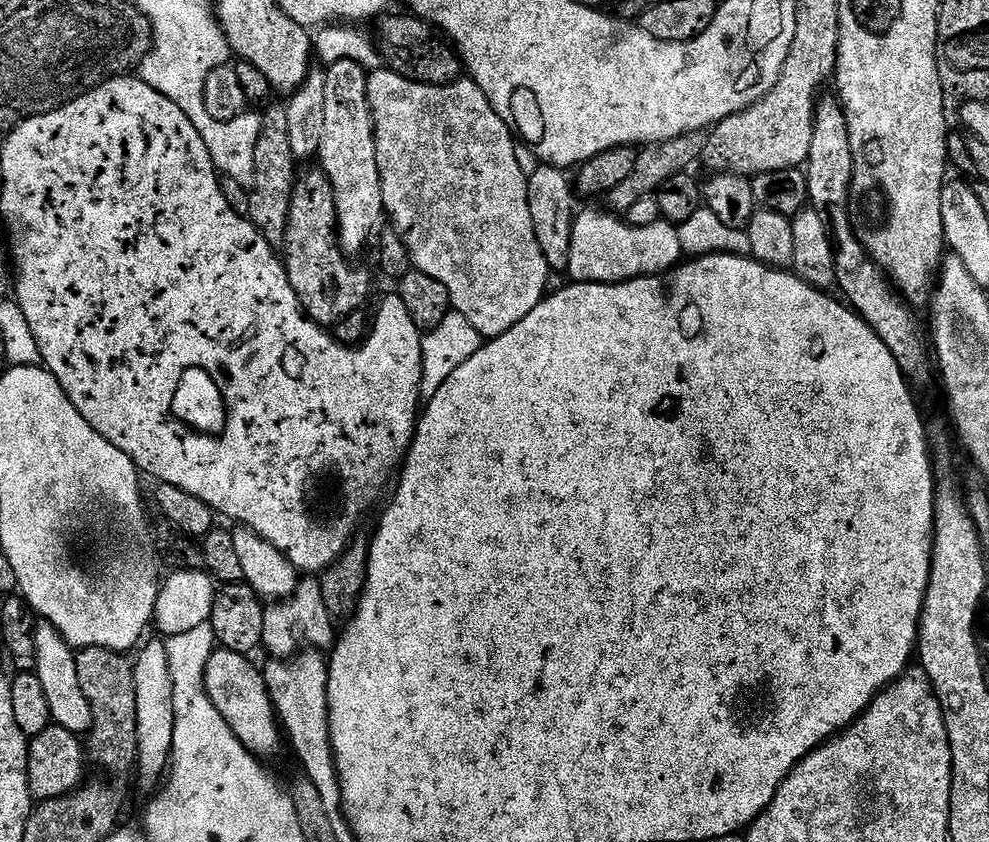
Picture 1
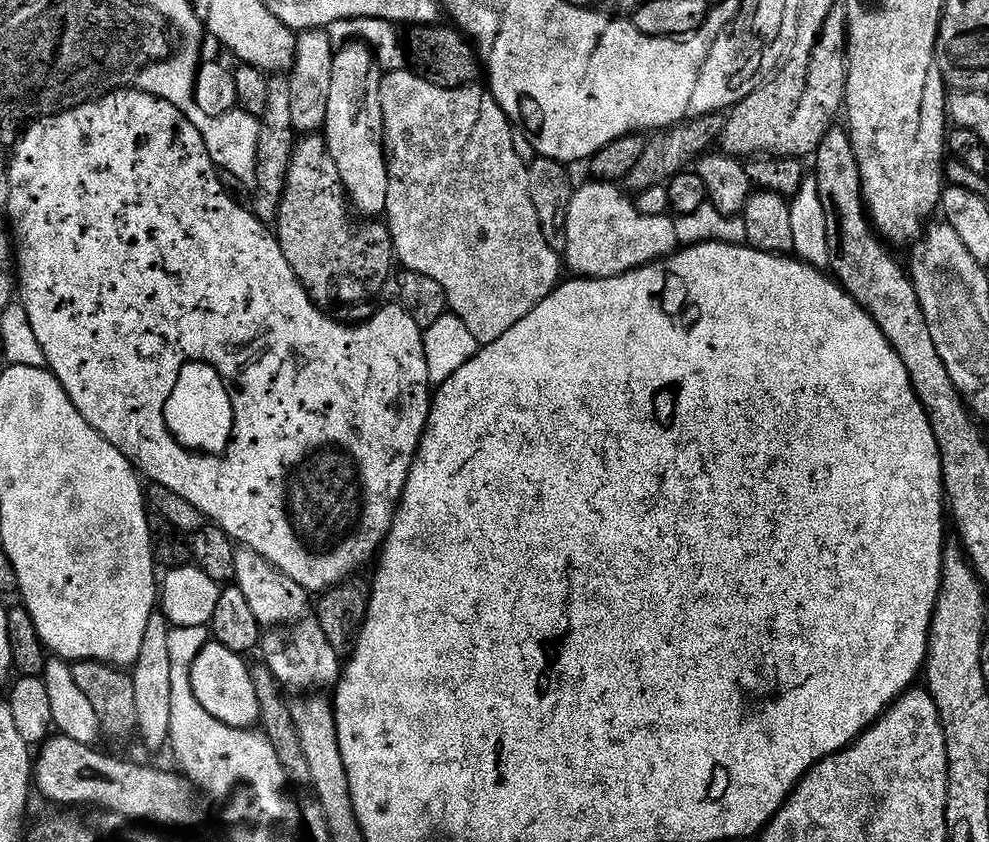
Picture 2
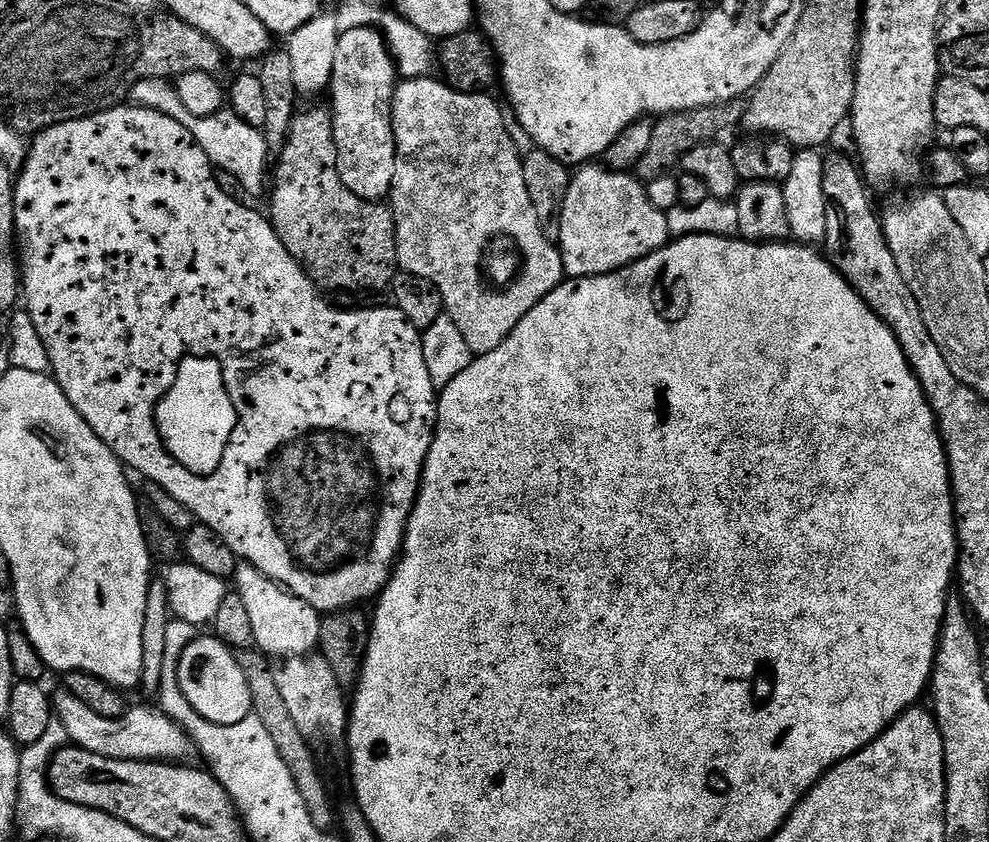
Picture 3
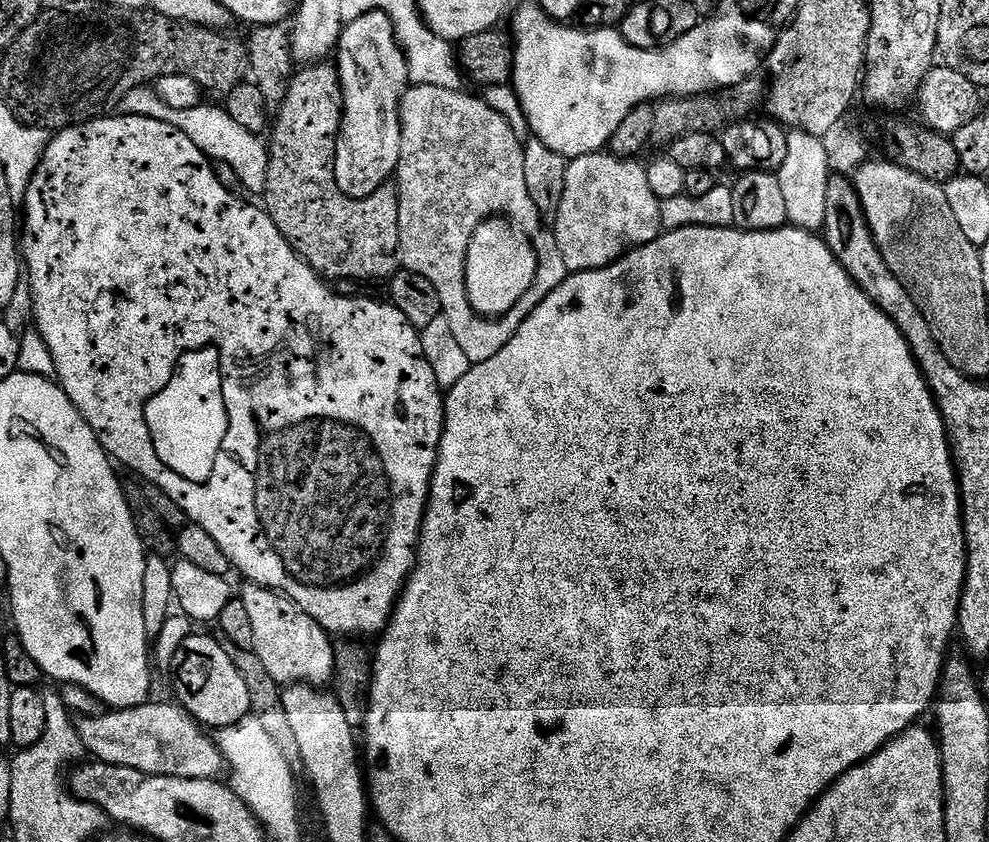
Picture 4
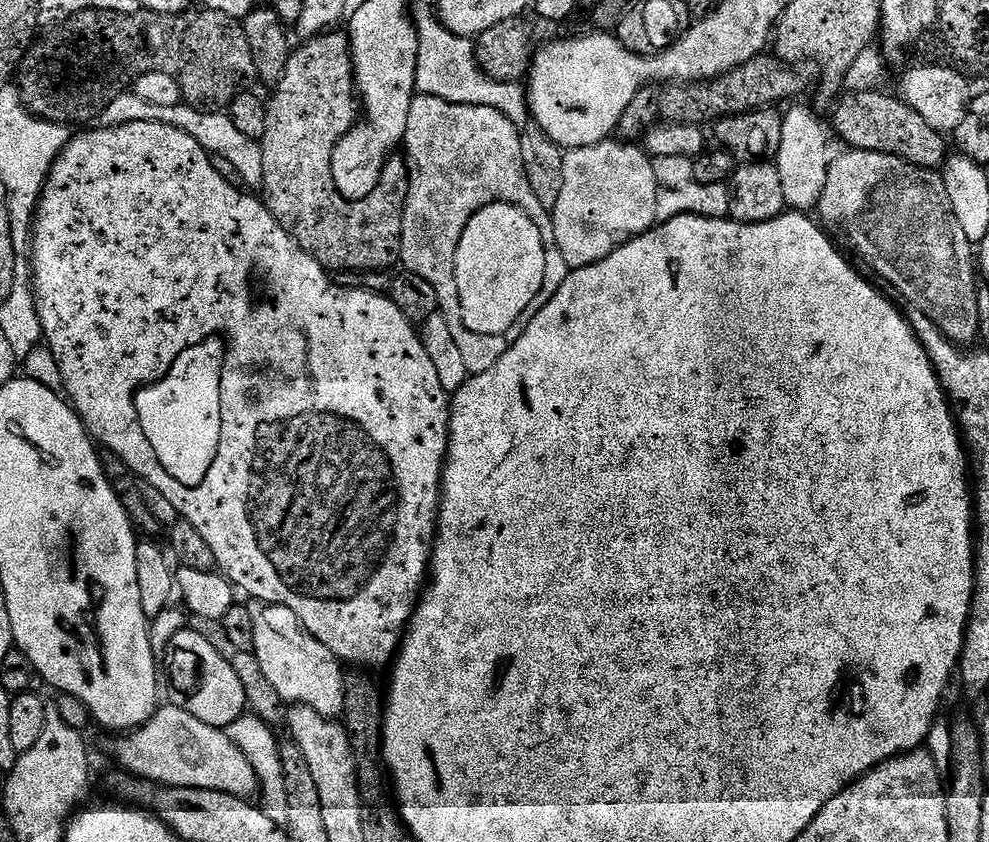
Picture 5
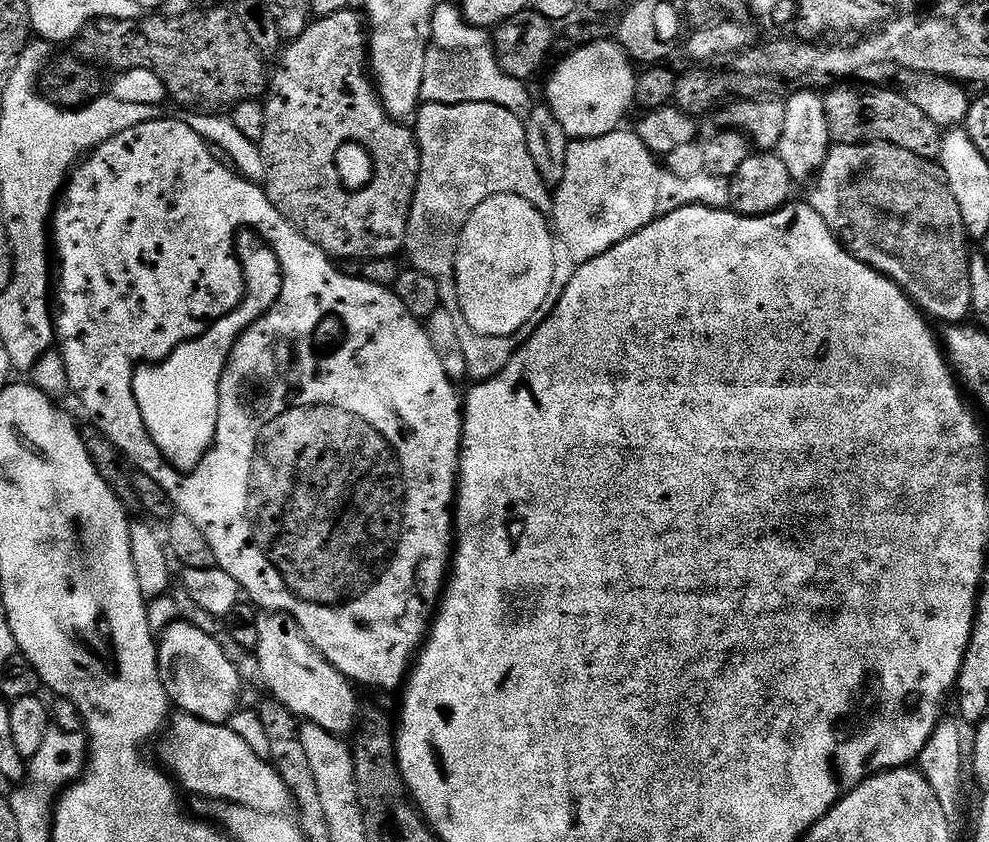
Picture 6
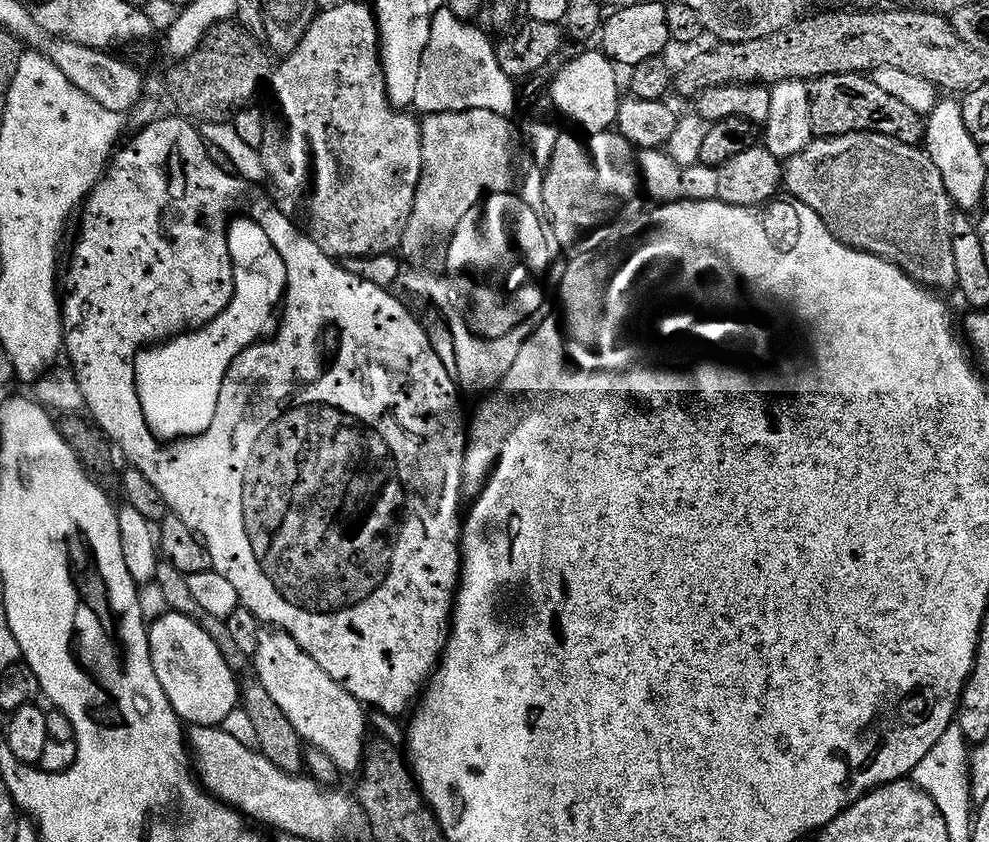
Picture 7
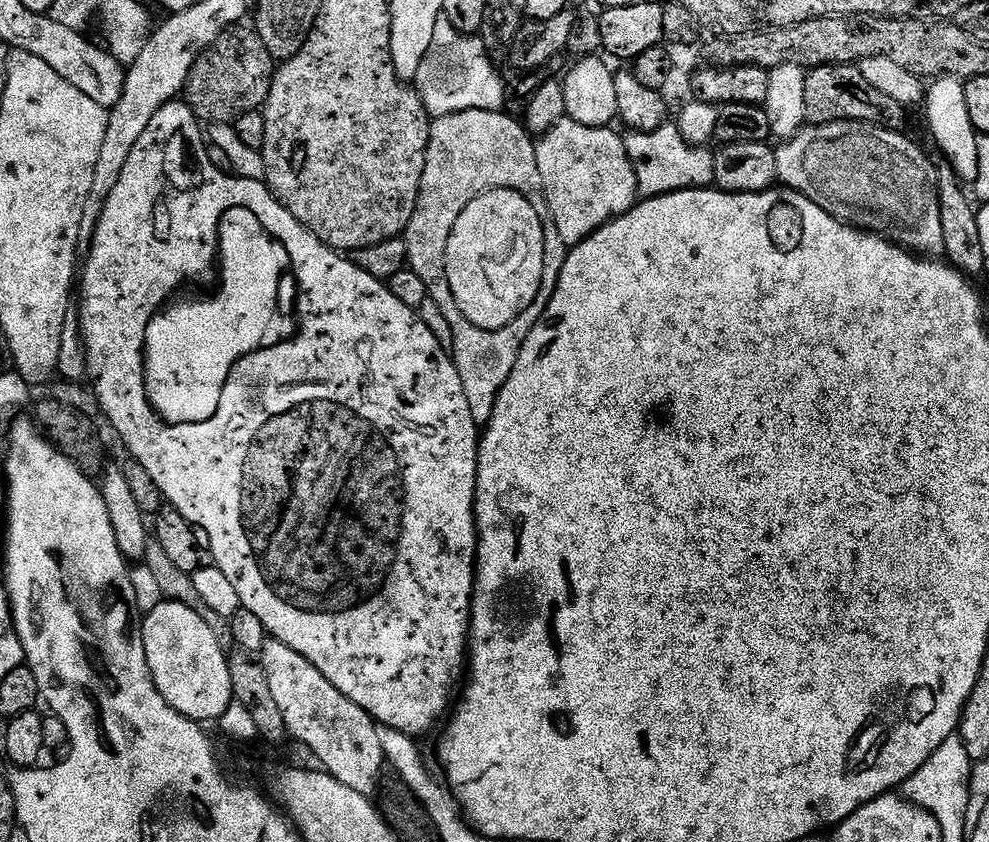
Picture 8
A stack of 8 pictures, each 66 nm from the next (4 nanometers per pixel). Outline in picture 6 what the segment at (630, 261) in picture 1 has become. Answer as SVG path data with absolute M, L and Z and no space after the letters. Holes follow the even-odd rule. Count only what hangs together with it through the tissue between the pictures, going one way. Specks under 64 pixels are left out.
M617 130L589 140L572 140L564 150L564 174L559 177L554 199L551 201L550 220L554 225L554 236L564 247L564 252L579 266L598 258L618 242L633 236L657 219L656 177L657 157L638 138L635 131Z

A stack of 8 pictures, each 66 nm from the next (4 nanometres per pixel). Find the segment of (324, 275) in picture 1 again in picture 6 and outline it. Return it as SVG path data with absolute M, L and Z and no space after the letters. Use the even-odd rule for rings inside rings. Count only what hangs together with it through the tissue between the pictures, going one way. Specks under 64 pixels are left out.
M345 10L338 13L332 13L329 16L322 16L313 19L298 39L291 41L279 53L280 65L276 72L271 73L270 83L266 89L266 99L263 101L264 113L266 114L266 134L262 134L260 139L260 153L264 163L264 179L262 187L268 196L268 200L278 211L285 216L289 222L295 226L301 234L314 246L318 246L333 261L343 262L345 260L355 260L363 262L366 260L390 260L401 255L408 229L408 215L412 209L412 199L416 193L416 183L420 173L420 148L416 145L416 138L411 127L403 128L403 123L393 120L387 112L384 111L379 97L376 95L373 81L370 79L370 68L368 50L366 47L366 24L360 16L353 10ZM347 144L360 144L372 155L374 161L374 171L372 181L362 190L350 192L340 187L340 180L336 177L336 155L342 146Z

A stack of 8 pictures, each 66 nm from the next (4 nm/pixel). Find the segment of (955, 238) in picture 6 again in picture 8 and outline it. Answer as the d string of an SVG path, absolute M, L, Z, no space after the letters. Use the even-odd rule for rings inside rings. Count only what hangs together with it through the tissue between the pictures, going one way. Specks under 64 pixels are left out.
M853 120L805 126L792 139L783 141L776 148L776 174L779 183L785 189L802 194L810 202L814 202L814 206L826 210L826 214L830 214L836 220L841 220L843 224L850 224L852 227L860 229L861 232L872 233L873 236L882 236L886 240L891 240L893 244L897 244L899 248L911 250L921 257L939 257L944 251L944 243L942 242L942 210L938 202L938 182L936 181L937 165L932 164L931 158L910 137L904 135L903 131L895 132L889 128L879 128L873 124L854 122Z

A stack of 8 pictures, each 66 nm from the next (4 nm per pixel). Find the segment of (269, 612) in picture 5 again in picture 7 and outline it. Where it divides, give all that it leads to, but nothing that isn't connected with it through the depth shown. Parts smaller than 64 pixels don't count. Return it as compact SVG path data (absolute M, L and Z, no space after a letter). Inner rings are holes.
M268 626L261 631L254 668L255 664L255 677L278 702L279 709L289 718L303 743L326 754L326 758L334 762L337 773L359 773L366 755L367 732L370 732L369 717L364 717L365 705L338 686L338 682L334 682L334 678L330 678L330 674L326 674L326 670L290 638L290 634L279 628Z

